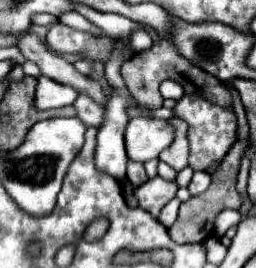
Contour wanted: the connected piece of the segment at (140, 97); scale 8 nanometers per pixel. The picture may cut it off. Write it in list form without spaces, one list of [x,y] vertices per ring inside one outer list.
[[[159,37],[159,41],[155,41],[151,49],[135,53],[123,65],[121,75],[123,75],[125,83],[127,83],[129,93],[135,97],[135,101],[139,105],[147,105],[148,108],[157,109],[163,105],[162,96],[159,91],[161,81],[163,79],[173,79],[173,81],[177,81],[177,83],[183,85],[183,89],[185,89],[187,95],[199,95],[205,101],[211,101],[213,105],[219,105],[219,107],[225,107],[225,109],[233,109],[231,89],[225,83],[221,83],[217,77],[213,77],[207,71],[195,67],[183,55],[179,55],[177,49],[175,49],[175,45],[173,45],[173,41],[169,37]]]

